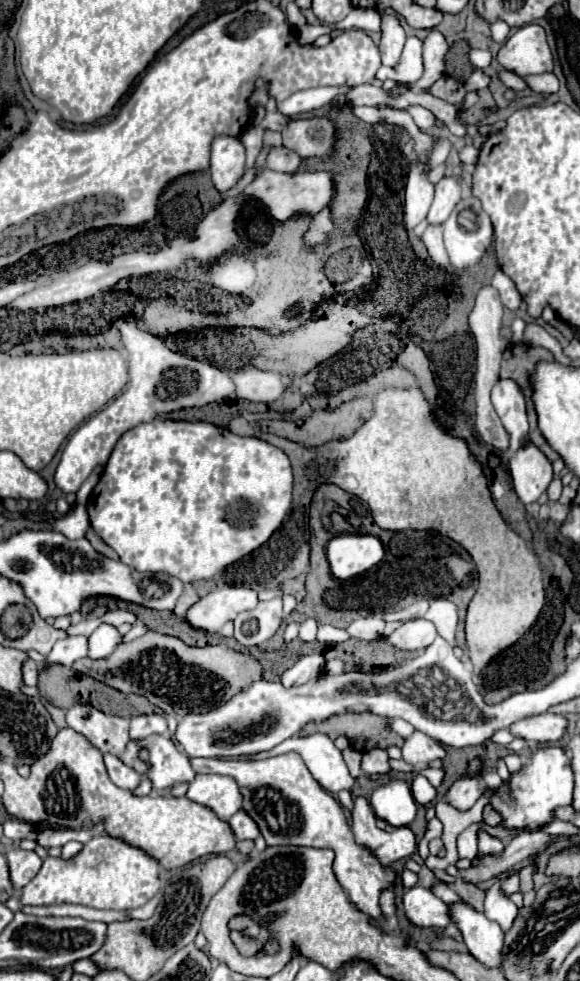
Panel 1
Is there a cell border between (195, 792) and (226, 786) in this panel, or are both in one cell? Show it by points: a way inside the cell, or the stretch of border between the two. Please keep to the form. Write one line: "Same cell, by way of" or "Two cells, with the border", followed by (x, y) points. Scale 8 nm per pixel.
Same cell, by way of (217, 781)

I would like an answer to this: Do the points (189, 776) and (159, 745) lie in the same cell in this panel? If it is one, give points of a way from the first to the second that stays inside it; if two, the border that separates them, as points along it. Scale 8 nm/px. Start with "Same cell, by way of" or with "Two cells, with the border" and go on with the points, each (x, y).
Same cell, by way of (175, 754)

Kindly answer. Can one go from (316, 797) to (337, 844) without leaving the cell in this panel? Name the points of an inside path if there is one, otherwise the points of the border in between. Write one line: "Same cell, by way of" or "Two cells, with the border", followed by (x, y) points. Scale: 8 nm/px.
Same cell, by way of (330, 837)

